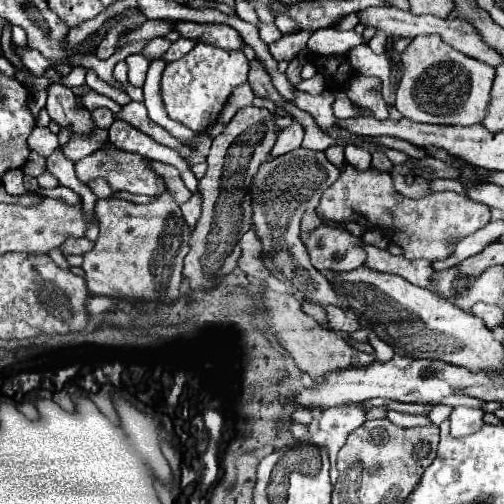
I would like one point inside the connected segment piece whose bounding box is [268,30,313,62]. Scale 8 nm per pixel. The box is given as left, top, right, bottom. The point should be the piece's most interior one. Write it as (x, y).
(286, 48)

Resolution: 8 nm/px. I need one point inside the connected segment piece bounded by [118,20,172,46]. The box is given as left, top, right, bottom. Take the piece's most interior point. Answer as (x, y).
(150, 29)

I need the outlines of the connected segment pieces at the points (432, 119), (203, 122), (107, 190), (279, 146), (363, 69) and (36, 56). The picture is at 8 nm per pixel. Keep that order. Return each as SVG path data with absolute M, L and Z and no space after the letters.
M416 36L402 52L404 76L398 86L396 110L412 122L470 126L482 124L486 106L490 104L490 88L494 82L494 68L478 62L442 42L440 36Z
M196 44L180 60L168 62L162 74L162 102L172 120L182 122L194 132L204 132L216 124L232 90L246 82L248 58L240 50L220 50L208 44Z
M94 180L94 184L86 184L94 194L96 198L112 198L114 190L106 184L106 180Z
M292 124L290 128L286 128L286 130L278 136L278 140L276 140L276 144L274 144L272 152L270 152L270 158L284 156L286 152L292 152L294 148L298 148L298 146L302 144L302 136L294 136L294 132L304 132L304 128L302 128L300 124Z
M356 46L350 52L350 64L358 74L378 76L382 80L382 98L386 106L394 106L394 88L390 84L390 58L382 54L374 54L370 46Z
M16 48L16 52L20 54L20 58L22 58L24 66L26 66L26 68L36 76L36 78L44 76L44 74L46 74L46 70L50 68L50 64L44 60L44 56L42 56L38 50L32 50L32 48L20 50L20 48Z

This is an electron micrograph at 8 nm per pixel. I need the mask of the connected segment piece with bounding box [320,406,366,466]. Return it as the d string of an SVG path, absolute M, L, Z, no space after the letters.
M344 406L344 408L330 408L320 416L320 430L326 436L326 450L330 462L334 466L336 454L340 446L344 446L346 436L356 430L366 418L366 412L358 406Z

